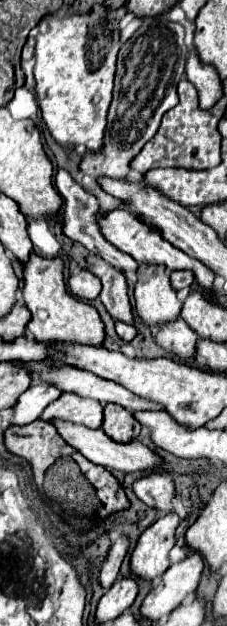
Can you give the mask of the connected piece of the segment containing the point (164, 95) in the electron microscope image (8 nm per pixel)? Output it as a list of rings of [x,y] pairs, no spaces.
[[[147,19],[133,33],[133,37],[123,43],[117,57],[113,101],[109,107],[105,129],[105,145],[99,153],[83,155],[83,161],[79,165],[83,173],[81,187],[87,189],[91,195],[97,195],[99,209],[103,215],[113,209],[127,207],[127,203],[121,203],[121,199],[113,199],[109,193],[101,191],[97,179],[127,179],[131,159],[157,133],[165,111],[177,105],[177,83],[181,81],[181,75],[185,71],[185,55],[185,29],[169,19]]]

